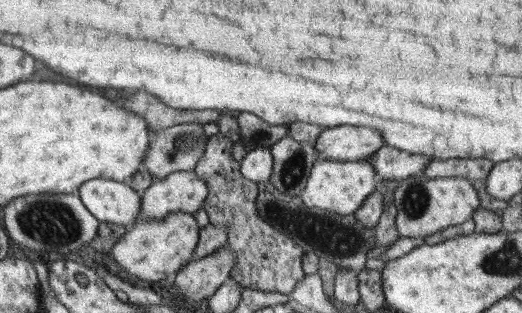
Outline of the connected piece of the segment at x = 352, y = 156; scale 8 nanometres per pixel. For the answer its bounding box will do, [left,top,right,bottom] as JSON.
[314,126,384,162]

